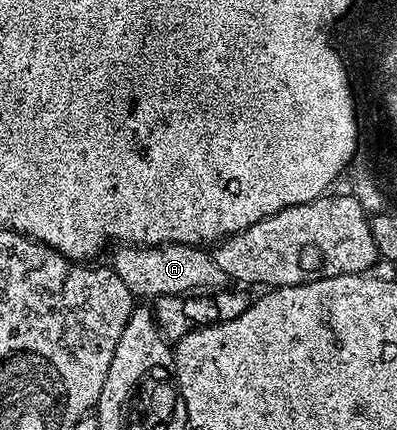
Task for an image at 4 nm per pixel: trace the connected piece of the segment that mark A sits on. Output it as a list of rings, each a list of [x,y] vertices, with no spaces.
[[[160,243],[158,245],[119,245],[114,248],[115,252],[111,255],[109,266],[112,271],[129,285],[132,295],[142,297],[144,295],[147,301],[154,300],[156,295],[178,295],[187,297],[190,291],[199,291],[202,287],[211,287],[210,289],[223,289],[228,286],[229,280],[227,274],[213,261],[211,251],[204,249],[199,245],[189,243]]]

